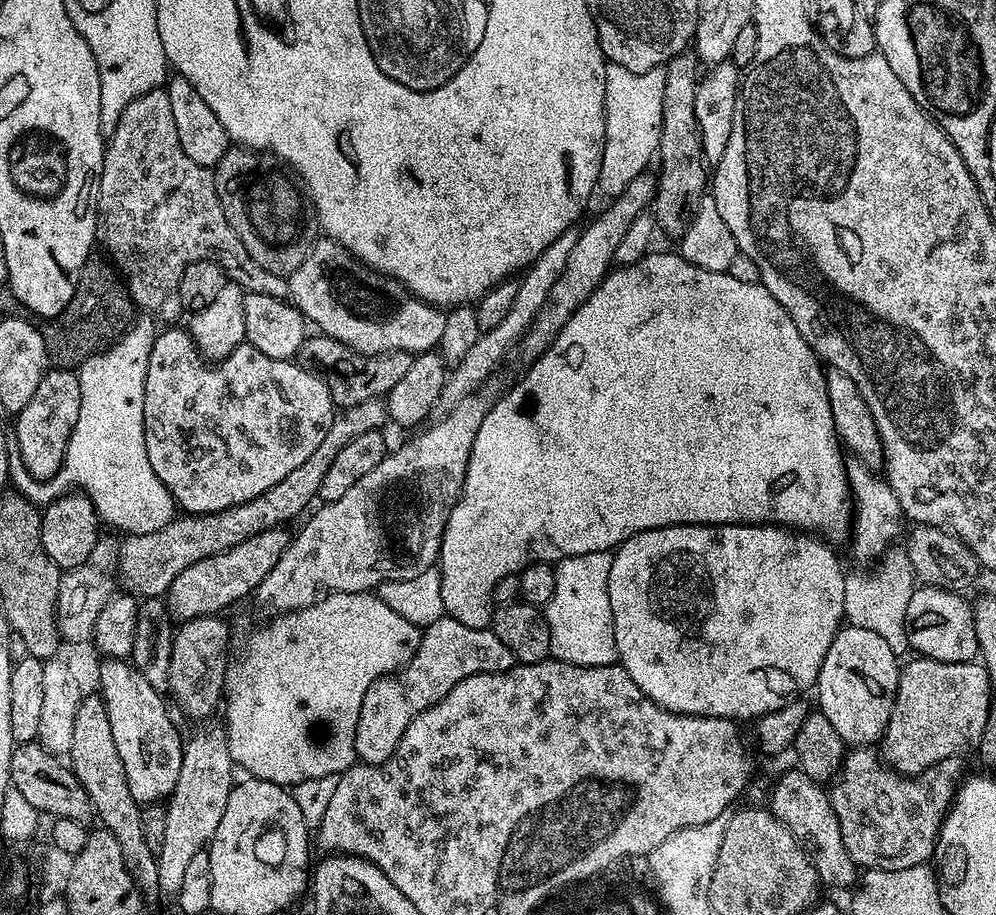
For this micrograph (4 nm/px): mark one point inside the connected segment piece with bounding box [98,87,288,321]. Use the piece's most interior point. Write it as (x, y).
(159, 210)

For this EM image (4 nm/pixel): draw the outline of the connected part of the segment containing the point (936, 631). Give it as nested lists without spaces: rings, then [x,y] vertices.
[[[920,586],[906,606],[905,628],[913,653],[938,662],[966,664],[977,659],[980,647],[974,630],[973,609],[955,591],[944,586]]]

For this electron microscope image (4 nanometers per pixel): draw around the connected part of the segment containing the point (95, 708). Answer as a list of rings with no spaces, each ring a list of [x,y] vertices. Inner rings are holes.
[[[85,695],[81,699],[78,718],[74,720],[74,746],[66,756],[72,771],[86,790],[93,809],[98,813],[99,823],[118,838],[128,869],[133,872],[137,885],[145,893],[155,893],[160,887],[157,853],[146,846],[146,836],[142,834],[142,805],[136,801],[134,794],[130,794],[130,782],[126,778],[126,770],[122,770],[122,757],[114,742],[108,710],[99,695]]]

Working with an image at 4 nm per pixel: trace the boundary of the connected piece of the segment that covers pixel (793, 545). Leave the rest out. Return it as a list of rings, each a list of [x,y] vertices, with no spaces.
[[[675,524],[669,528],[648,528],[644,532],[639,532],[631,536],[626,543],[612,552],[612,565],[610,566],[610,578],[608,579],[608,593],[610,594],[610,610],[614,618],[614,638],[616,639],[616,654],[621,668],[634,678],[634,682],[652,699],[655,704],[662,706],[671,712],[686,714],[687,716],[721,716],[727,720],[743,722],[755,721],[764,716],[767,712],[773,712],[779,708],[785,708],[791,700],[797,699],[804,691],[811,689],[816,683],[818,674],[822,670],[822,662],[826,658],[826,650],[830,650],[830,642],[834,642],[836,633],[842,627],[844,620],[844,581],[846,572],[840,569],[840,560],[828,548],[829,545],[823,539],[812,534],[805,534],[800,530],[793,530],[775,524],[721,524],[713,526],[711,524]]]

